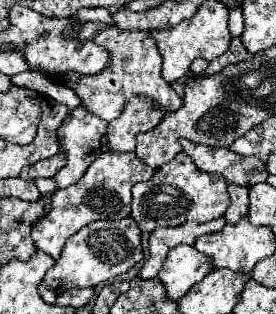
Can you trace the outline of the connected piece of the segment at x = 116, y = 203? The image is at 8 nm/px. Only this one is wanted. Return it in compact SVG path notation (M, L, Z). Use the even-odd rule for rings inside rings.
M106 150L106 152L98 154L98 158L94 158L90 168L84 172L84 176L76 184L54 192L52 210L34 224L34 230L32 230L34 244L42 252L50 254L52 258L58 258L64 242L72 234L76 234L80 228L88 226L90 222L126 218L130 214L132 186L136 182L148 180L152 174L154 174L154 170L150 166L146 166L134 152Z

